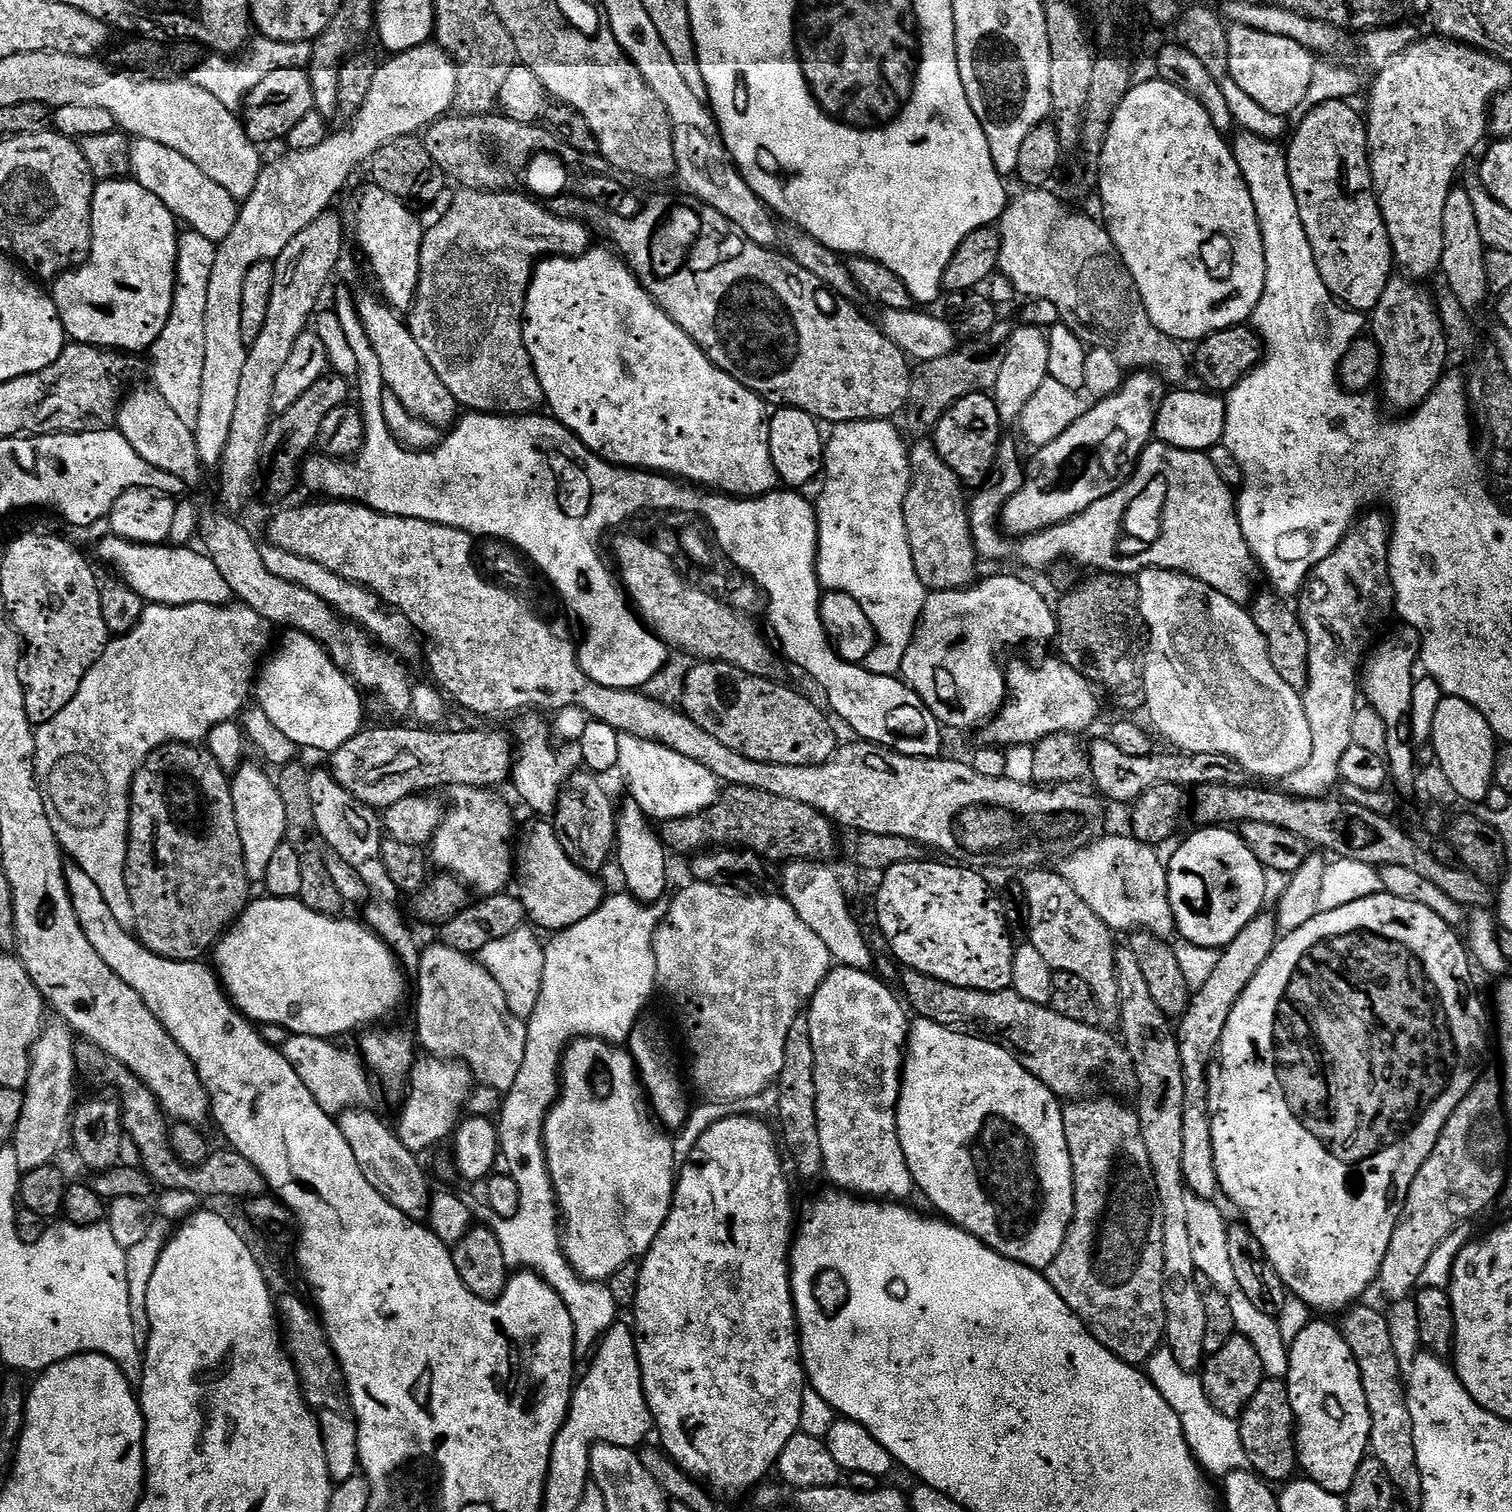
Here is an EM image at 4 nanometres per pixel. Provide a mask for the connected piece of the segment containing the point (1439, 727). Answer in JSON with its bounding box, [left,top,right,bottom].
[1430,696,1498,805]

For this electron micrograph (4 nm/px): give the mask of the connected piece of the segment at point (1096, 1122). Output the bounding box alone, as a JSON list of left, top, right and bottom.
[1046,1099,1164,1366]

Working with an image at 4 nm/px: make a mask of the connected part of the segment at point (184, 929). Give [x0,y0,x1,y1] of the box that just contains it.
[124,744,248,961]

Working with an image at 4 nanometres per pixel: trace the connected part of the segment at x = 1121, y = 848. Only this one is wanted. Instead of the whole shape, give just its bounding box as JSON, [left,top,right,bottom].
[1059,834,1176,938]

